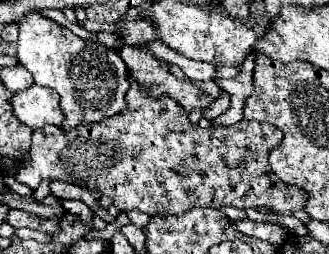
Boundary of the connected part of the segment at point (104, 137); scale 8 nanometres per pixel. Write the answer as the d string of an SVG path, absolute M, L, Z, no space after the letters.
M130 80L130 90L126 92L126 104L126 110L118 116L100 120L100 124L82 124L82 128L76 128L74 132L62 132L62 128L56 126L36 130L32 134L30 162L18 170L16 180L32 188L42 180L62 180L82 188L94 188L100 196L112 198L118 210L140 210L150 216L182 214L196 206L238 206L242 210L262 206L278 216L292 216L296 210L306 208L308 192L282 184L282 180L270 172L270 148L276 148L282 142L282 132L272 124L240 120L232 126L212 126L204 130L192 124L188 114L182 112L174 100L150 100L150 96L142 96L142 88L138 88L134 80Z

